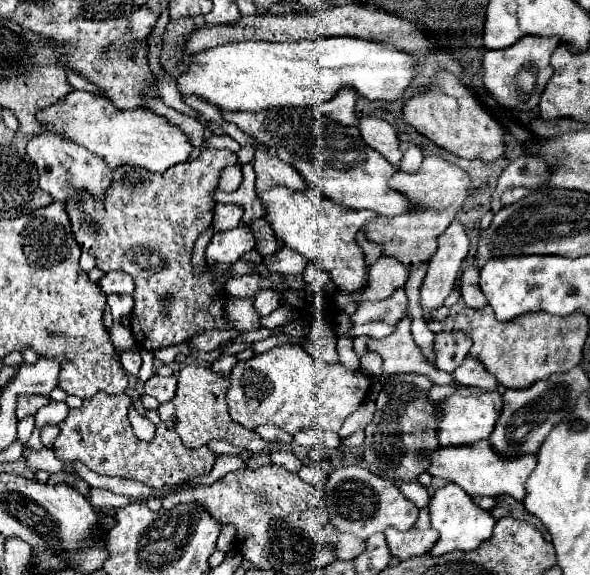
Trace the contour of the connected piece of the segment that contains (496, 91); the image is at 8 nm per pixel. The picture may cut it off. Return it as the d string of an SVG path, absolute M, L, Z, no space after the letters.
M522 37L510 49L486 51L482 59L482 87L496 99L496 105L506 111L530 111L538 105L540 95L552 77L550 57L558 47L556 37Z

